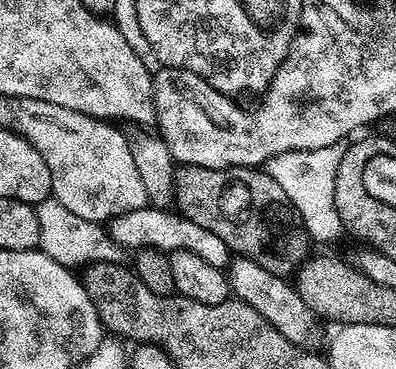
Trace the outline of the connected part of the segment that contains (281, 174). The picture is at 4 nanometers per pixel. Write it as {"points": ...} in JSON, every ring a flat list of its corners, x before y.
{"points":[[344,138,338,143,327,144,326,147,280,153,265,162,265,172,268,172,286,192,292,208,296,210,301,224,313,242,330,243,339,236,343,236,343,225,341,219,338,218,338,211,334,205,334,180,338,165,342,161,349,144,349,140]]}

